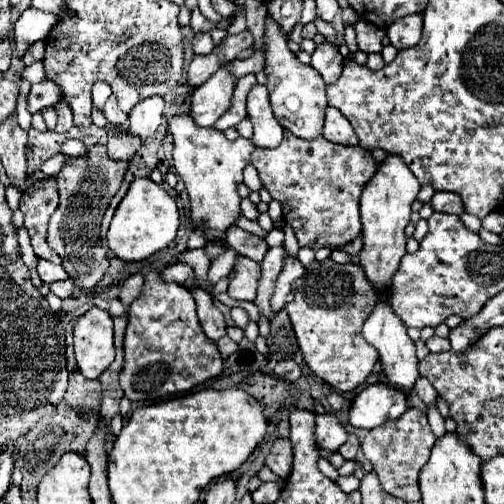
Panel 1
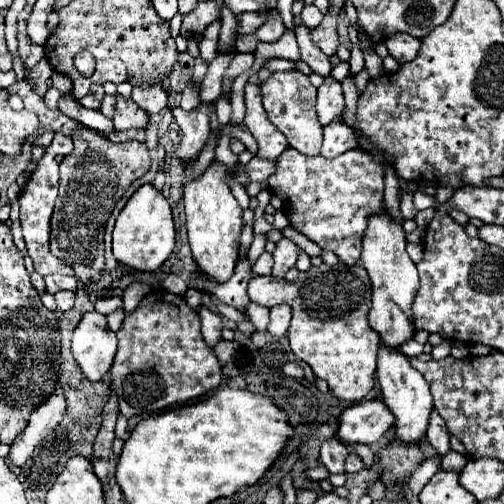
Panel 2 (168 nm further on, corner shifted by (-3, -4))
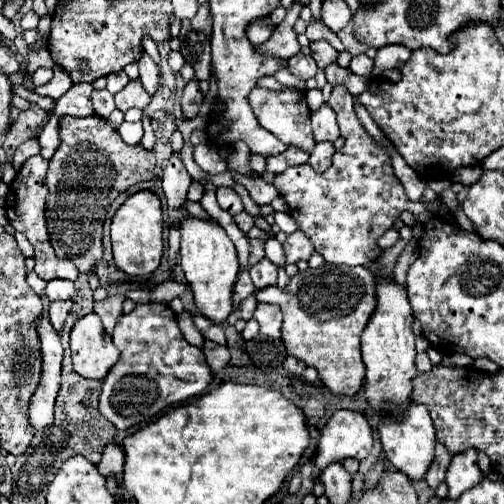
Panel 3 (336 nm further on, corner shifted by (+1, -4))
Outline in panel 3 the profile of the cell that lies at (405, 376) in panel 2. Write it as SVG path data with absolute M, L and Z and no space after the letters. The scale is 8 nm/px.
M410 402L404 412L402 422L396 422L390 416L382 416L380 426L378 426L378 434L380 434L382 448L386 452L386 458L394 468L404 472L410 480L424 480L426 478L426 472L434 460L434 446L436 446L434 426L432 426L428 408L424 408L416 402Z

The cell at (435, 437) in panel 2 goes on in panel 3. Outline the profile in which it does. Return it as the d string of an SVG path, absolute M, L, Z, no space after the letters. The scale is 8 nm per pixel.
M440 442L436 444L436 458L428 470L428 476L426 476L426 482L430 488L438 488L438 484L444 482L444 474L448 470L448 462L450 462L452 454L448 454L448 450L444 450L444 446L440 446Z

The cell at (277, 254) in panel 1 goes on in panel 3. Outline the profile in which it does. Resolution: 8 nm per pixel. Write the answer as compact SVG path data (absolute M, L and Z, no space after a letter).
M298 230L286 238L284 252L286 252L288 264L296 264L298 260L308 260L314 254L314 244L302 230Z

